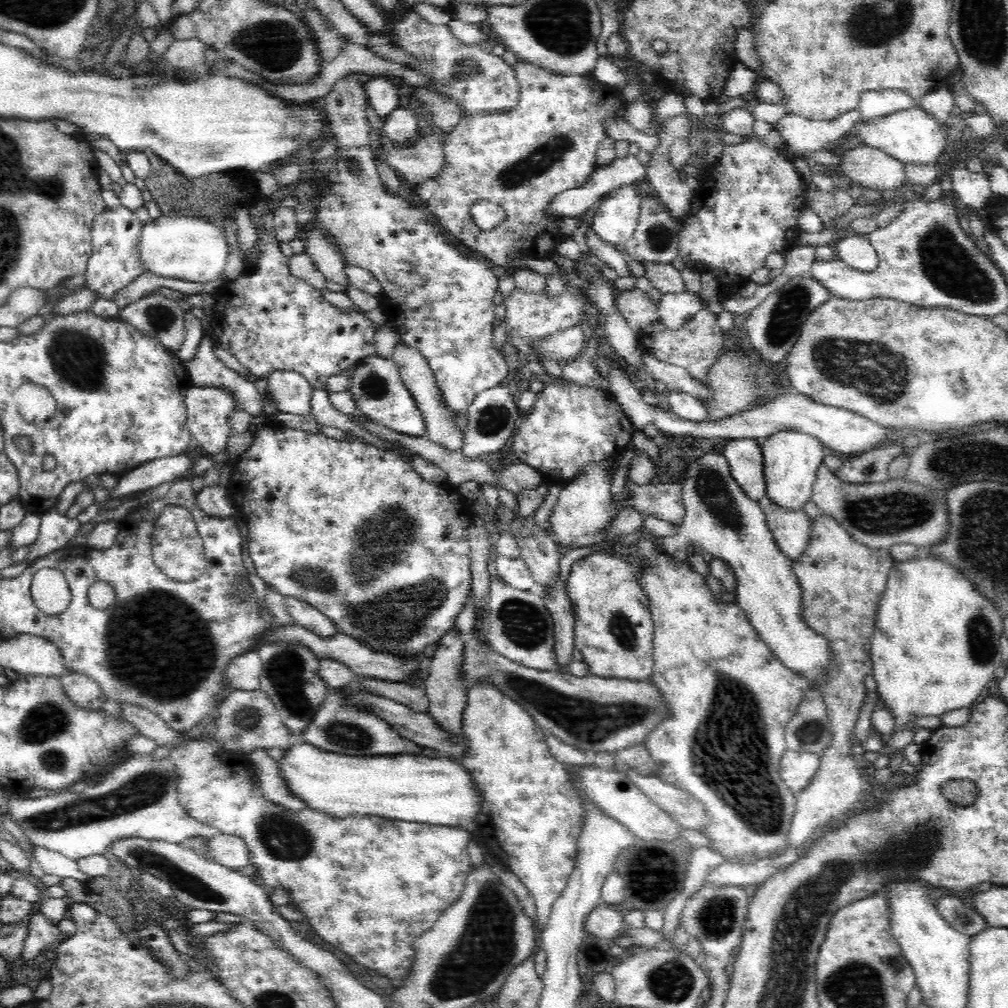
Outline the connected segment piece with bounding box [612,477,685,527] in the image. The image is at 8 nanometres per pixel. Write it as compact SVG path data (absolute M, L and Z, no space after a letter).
M626 477L628 496L625 500L614 500L612 505L622 509L638 509L644 516L652 514L656 518L681 526L685 516L682 502L682 485L677 483L634 484Z

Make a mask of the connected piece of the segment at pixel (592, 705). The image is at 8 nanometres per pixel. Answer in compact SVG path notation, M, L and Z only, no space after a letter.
M472 629L472 632L463 635L464 660L462 660L462 675L468 686L476 681L490 681L498 687L502 693L512 700L520 703L526 712L534 719L534 722L547 734L553 734L570 746L578 748L585 753L595 753L596 751L606 751L615 753L623 748L642 743L646 736L654 730L656 724L662 722L669 716L669 710L662 699L662 693L654 686L650 680L634 681L626 679L602 678L596 675L576 676L555 668L553 670L542 671L536 668L528 668L516 662L508 660L498 654L489 642L485 642L488 637L483 636L481 630Z

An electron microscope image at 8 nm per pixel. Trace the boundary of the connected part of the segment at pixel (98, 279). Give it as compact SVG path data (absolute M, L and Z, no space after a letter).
M122 206L107 208L94 219L91 228L93 249L86 267L84 287L92 290L98 298L114 301L122 288L128 287L137 276L145 272L138 252L138 238L142 227L142 220Z

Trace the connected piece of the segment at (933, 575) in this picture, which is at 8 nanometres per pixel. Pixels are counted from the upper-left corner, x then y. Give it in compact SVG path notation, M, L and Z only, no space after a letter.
M921 552L919 557L914 557L912 559L909 559L907 561L897 561L894 564L894 568L892 568L892 572L888 575L888 580L886 583L886 588L884 589L884 592L882 593L882 596L880 597L880 602L878 604L878 610L877 610L877 615L875 618L875 629L871 638L871 645L870 645L870 656L873 662L873 676L875 677L876 684L877 684L877 696L880 700L880 705L887 710L890 710L892 714L894 715L895 722L898 725L903 725L903 724L908 724L908 722L914 722L914 717L915 716L937 716L939 718L940 715L943 715L945 712L950 712L956 709L962 709L964 707L972 707L972 703L980 696L980 692L982 690L986 689L986 686L992 682L992 679L994 678L994 672L996 672L996 668L1002 666L1001 665L1001 660L1002 656L1000 656L1000 646L998 645L999 642L1001 641L1001 636L1005 632L1005 626L1003 625L1003 615L1000 614L1000 611L998 611L998 607L994 605L994 602L990 601L990 599L984 597L984 595L980 595L978 593L978 589L974 587L974 583L970 583L968 580L968 577L962 575L962 572L958 571L958 568L955 568L952 564L949 564L946 559L940 559L940 557L934 557L931 556L930 554L927 554L926 552Z

